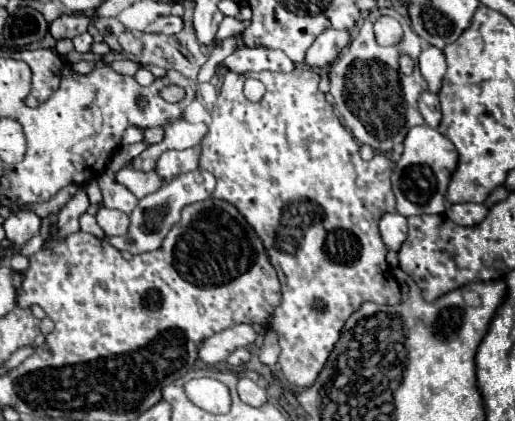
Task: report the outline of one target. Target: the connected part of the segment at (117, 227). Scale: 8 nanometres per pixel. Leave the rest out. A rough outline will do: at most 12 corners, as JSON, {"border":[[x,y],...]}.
{"border":[[101,207],[95,219],[105,237],[125,235],[129,215]]}

